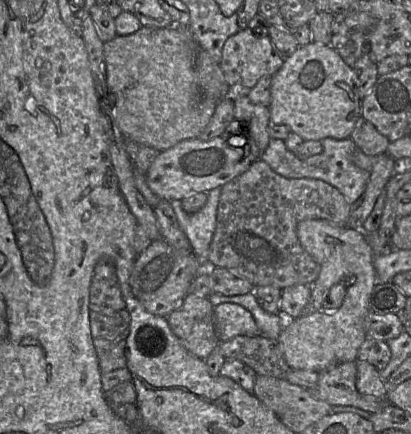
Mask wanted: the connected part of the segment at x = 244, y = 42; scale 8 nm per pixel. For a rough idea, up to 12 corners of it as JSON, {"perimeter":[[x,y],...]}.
{"perimeter":[[249,27],[230,36],[221,69],[234,91],[273,76],[285,58]]}

